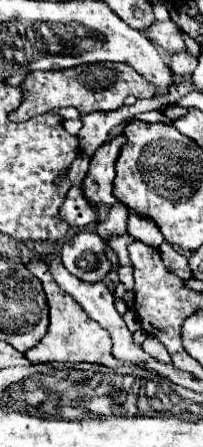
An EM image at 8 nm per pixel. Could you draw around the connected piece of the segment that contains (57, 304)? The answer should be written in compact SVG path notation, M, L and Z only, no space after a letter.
M35 257L27 263L27 269L43 283L47 303L49 303L49 331L47 335L25 355L31 363L47 363L47 361L63 361L63 363L97 363L105 367L131 367L129 363L117 363L117 359L111 355L111 337L107 331L89 319L89 315L75 303L75 299L59 289L59 285L53 281L49 273L49 265L43 261L43 257Z

